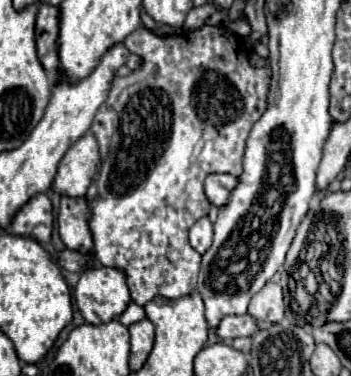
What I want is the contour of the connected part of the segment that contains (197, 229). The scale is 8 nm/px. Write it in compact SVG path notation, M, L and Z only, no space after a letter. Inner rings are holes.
M208 217L198 219L190 229L190 245L198 253L206 253L208 245L212 245L212 221Z

